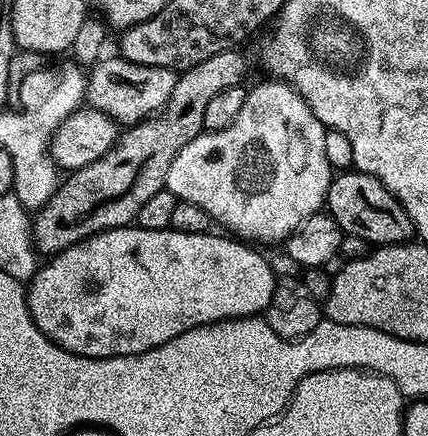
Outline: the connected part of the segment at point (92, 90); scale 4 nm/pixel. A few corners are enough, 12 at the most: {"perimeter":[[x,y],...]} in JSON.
{"perimeter":[[119,56],[87,75],[91,109],[117,123],[159,115],[177,71]]}

